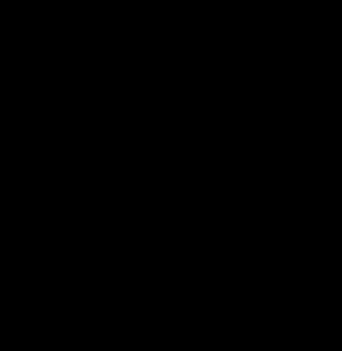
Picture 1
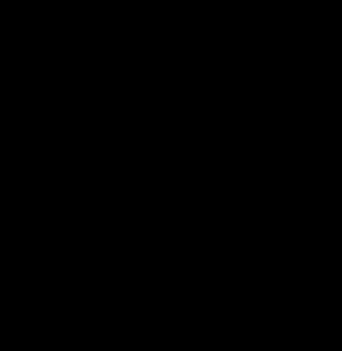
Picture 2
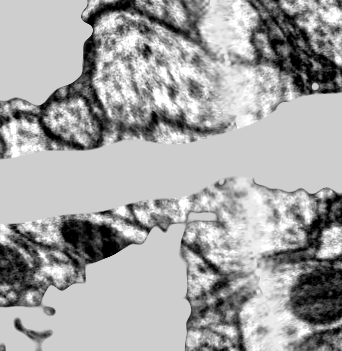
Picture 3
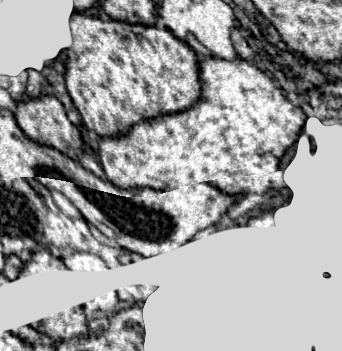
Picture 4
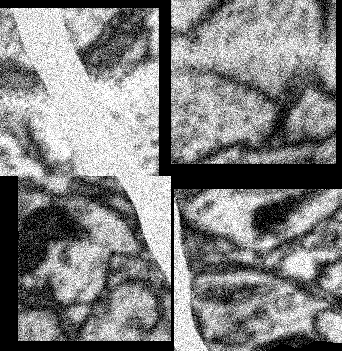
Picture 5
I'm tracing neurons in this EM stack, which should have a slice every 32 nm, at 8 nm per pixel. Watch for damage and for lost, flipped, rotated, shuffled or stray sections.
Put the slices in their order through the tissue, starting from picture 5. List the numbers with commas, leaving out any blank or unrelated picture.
5, 4, 3

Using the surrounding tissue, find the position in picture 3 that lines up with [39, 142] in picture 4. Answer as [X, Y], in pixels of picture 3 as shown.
[63, 144]

